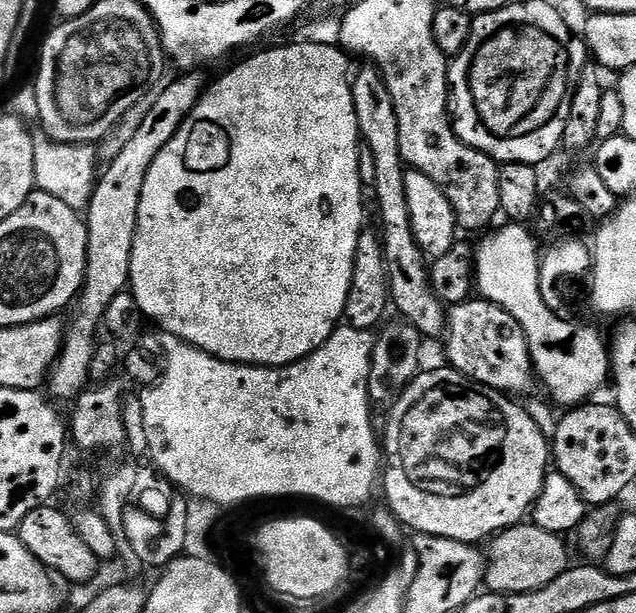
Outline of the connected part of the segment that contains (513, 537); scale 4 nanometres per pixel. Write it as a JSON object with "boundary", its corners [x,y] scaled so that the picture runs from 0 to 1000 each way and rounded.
{"boundary":[[[818,853],[770,878],[763,896],[763,954],[774,967],[844,964],[857,951],[869,951],[895,925],[892,889],[884,874],[865,869],[840,853]]]}

